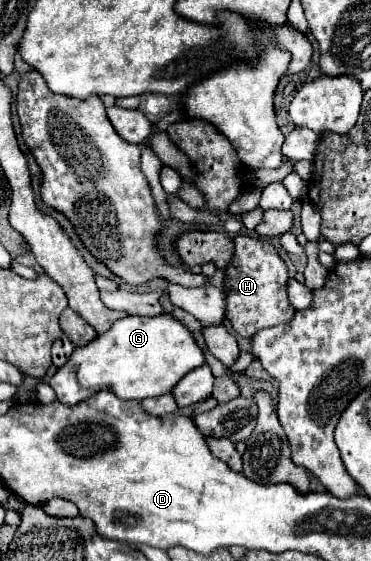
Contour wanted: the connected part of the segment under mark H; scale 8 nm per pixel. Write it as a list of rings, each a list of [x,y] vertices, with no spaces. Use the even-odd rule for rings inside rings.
[[[236,236],[234,238],[236,252],[232,262],[226,266],[226,318],[230,320],[232,328],[244,336],[252,338],[258,330],[270,328],[282,322],[290,322],[292,314],[296,312],[288,300],[288,266],[280,258],[278,250],[262,240],[252,236]]]

